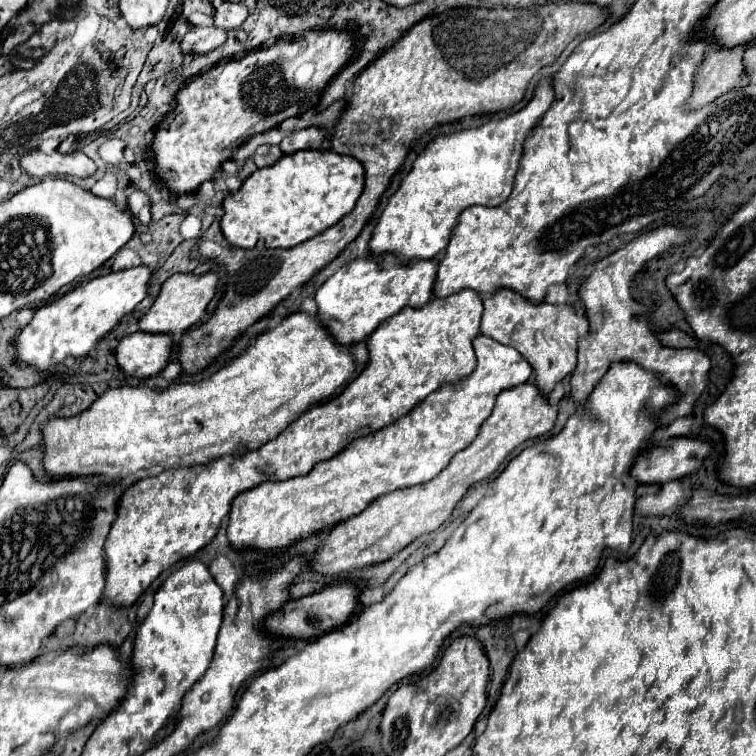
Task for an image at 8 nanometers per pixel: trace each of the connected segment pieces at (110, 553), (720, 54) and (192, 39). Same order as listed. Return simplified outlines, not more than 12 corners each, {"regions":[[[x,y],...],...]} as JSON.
{"regions":[[[482,298],[402,308],[368,364],[246,456],[130,484],[102,600],[132,606],[236,494],[302,476],[476,368]],[[744,46],[708,48],[686,108],[748,86]],[[194,26],[182,40],[184,54],[204,54],[226,40],[226,30]]]}

